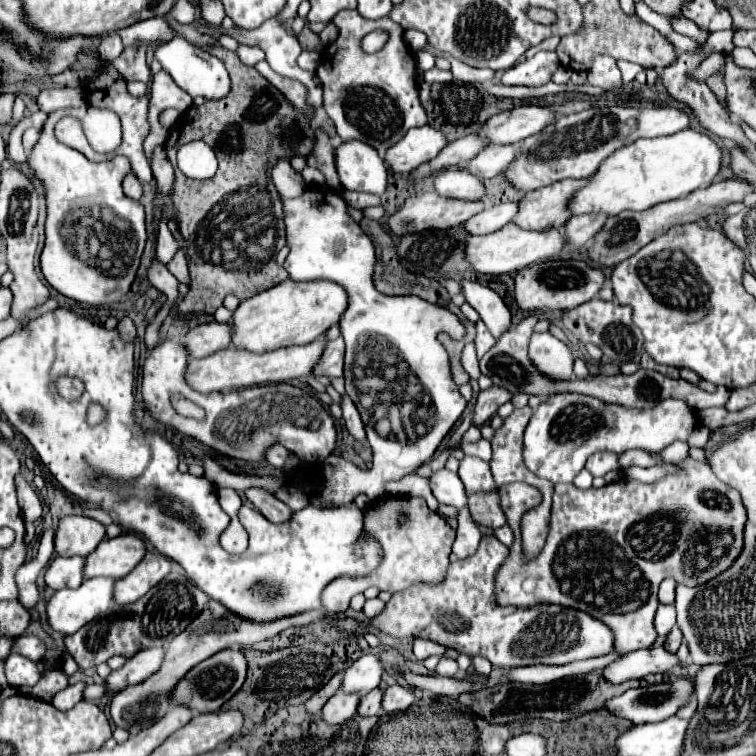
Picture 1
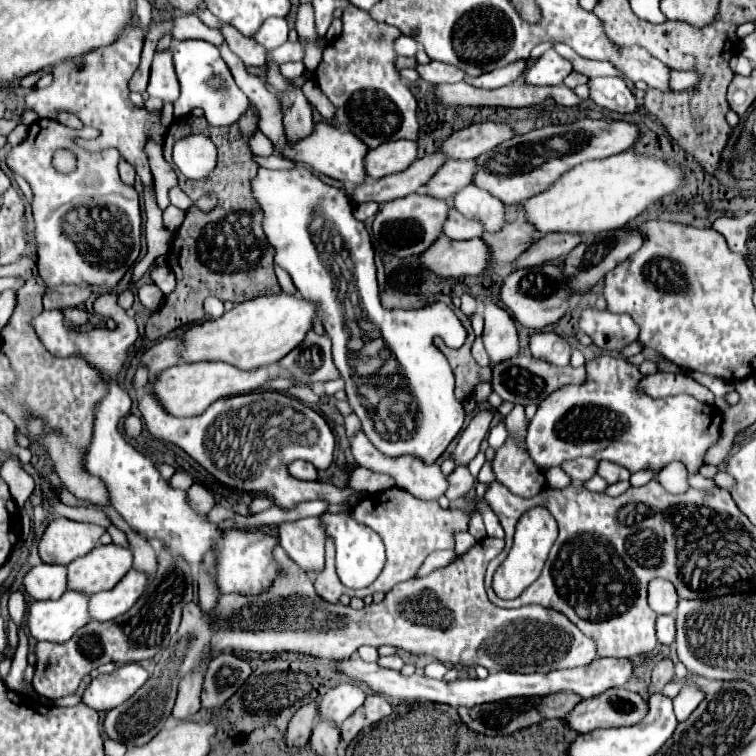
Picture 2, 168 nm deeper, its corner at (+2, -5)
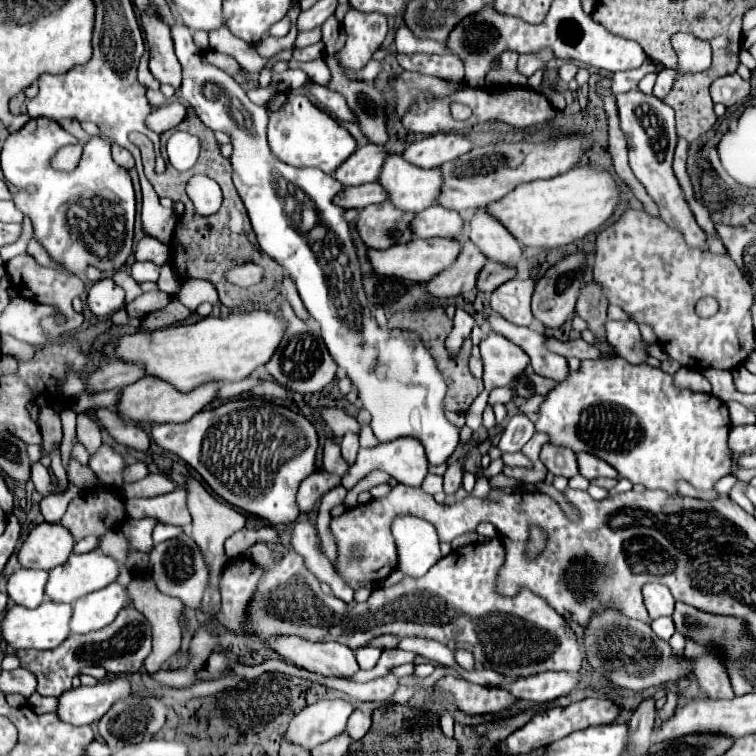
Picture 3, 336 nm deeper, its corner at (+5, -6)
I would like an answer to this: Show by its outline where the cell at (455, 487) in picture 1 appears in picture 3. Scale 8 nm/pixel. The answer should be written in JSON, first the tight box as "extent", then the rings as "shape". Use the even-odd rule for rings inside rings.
{"extent":[341,436,429,490],"shape":[[[403,436],[401,440],[393,440],[389,444],[379,444],[377,448],[371,448],[371,450],[361,448],[359,456],[357,456],[357,462],[349,468],[349,472],[345,474],[345,478],[341,480],[341,484],[347,490],[351,490],[363,476],[367,476],[371,470],[379,468],[379,470],[385,470],[387,474],[391,474],[397,482],[417,488],[417,486],[421,486],[423,478],[427,476],[427,466],[429,466],[429,462],[425,458],[423,444],[419,440],[413,440],[413,436]]]}

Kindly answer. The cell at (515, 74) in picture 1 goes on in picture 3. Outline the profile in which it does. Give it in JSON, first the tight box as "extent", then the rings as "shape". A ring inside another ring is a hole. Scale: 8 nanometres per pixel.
{"extent":[559,62,577,84],"shape":[[[565,62],[565,64],[561,64],[559,66],[559,80],[563,82],[563,84],[569,84],[573,78],[575,78],[575,74],[577,74],[577,64],[575,62]]]}

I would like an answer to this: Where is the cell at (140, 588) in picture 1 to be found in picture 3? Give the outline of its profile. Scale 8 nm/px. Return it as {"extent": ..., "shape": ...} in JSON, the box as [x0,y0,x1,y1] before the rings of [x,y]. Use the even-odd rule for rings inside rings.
{"extent":[71,582,127,634],"shape":[[[113,582],[97,592],[91,592],[89,596],[79,598],[73,604],[73,616],[71,616],[71,632],[73,634],[85,634],[93,630],[105,628],[117,614],[123,610],[127,600],[125,586]]]}

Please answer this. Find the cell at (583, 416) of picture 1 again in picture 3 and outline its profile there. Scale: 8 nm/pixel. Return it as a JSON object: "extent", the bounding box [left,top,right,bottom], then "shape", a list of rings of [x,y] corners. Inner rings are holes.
{"extent":[535,358,733,494],"shape":[[[613,358],[613,360],[583,360],[581,362],[581,370],[579,372],[571,372],[571,376],[559,384],[555,390],[551,390],[547,394],[547,400],[541,404],[539,408],[539,420],[535,424],[535,430],[549,434],[549,440],[553,444],[559,446],[569,446],[573,452],[589,452],[593,456],[599,456],[603,460],[607,460],[621,478],[627,478],[631,484],[641,484],[649,490],[665,490],[669,494],[677,494],[677,482],[683,480],[687,484],[691,484],[697,490],[713,490],[713,486],[727,474],[731,474],[731,464],[733,464],[733,452],[729,450],[727,438],[729,438],[729,430],[731,430],[731,420],[729,420],[729,410],[725,406],[723,400],[719,400],[713,394],[701,394],[701,392],[689,392],[687,388],[677,388],[673,384],[673,376],[663,372],[661,368],[653,368],[649,364],[639,364],[633,366],[623,358]]]}

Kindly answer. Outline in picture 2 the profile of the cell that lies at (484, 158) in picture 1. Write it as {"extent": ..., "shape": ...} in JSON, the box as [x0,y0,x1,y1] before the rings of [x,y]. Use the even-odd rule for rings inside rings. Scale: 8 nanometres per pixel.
{"extent":[428,159,476,199],"shape":[[[448,159],[438,173],[428,181],[428,193],[438,199],[450,199],[456,191],[470,185],[476,175],[476,161]]]}

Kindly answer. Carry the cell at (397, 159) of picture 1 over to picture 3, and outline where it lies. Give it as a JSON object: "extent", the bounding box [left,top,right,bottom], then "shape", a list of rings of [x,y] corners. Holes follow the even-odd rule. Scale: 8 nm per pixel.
{"extent":[333,144,385,186],"shape":[[[365,144],[357,148],[353,156],[349,156],[349,160],[345,160],[341,168],[337,168],[337,172],[333,172],[333,178],[343,186],[359,186],[375,182],[381,172],[383,158],[385,158],[383,146],[377,148],[377,144]]]}

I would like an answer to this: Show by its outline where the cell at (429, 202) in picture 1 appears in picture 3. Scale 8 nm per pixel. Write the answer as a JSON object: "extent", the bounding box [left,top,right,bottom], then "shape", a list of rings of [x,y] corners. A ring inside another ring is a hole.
{"extent":[357,202,413,250],"shape":[[[389,202],[371,204],[357,216],[357,234],[369,248],[383,250],[413,238],[413,232],[409,230],[411,218],[411,212],[397,210]]]}

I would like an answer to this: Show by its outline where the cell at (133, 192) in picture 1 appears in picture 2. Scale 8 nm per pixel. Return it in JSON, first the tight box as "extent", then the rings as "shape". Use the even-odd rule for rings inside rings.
{"extent":[118,161,136,185],"shape":[[[120,161],[120,165],[118,165],[118,169],[120,169],[120,179],[126,183],[126,185],[134,185],[134,177],[136,177],[136,171],[134,171],[134,167],[128,163],[128,161]]]}

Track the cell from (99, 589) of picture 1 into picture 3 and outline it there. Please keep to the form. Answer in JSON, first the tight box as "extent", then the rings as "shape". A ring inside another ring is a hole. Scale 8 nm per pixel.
{"extent":[1,600,73,650],"shape":[[[51,600],[41,602],[37,608],[21,608],[21,606],[9,606],[5,612],[5,618],[1,620],[1,636],[13,650],[21,648],[35,648],[35,650],[51,650],[57,648],[67,636],[69,636],[69,620],[71,620],[73,608],[71,604],[57,604]]]}

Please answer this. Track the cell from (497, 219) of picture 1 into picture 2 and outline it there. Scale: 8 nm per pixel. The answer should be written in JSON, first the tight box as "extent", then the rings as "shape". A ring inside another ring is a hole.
{"extent":[444,209,484,239],"shape":[[[450,209],[448,221],[444,223],[444,235],[450,239],[474,239],[484,235],[484,225],[476,219],[466,219],[456,209]]]}

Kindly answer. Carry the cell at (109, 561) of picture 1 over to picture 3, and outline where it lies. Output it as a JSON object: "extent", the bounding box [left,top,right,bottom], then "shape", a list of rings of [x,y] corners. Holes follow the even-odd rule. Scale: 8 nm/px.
{"extent":[45,550,117,604],"shape":[[[101,550],[71,554],[65,564],[49,572],[49,584],[45,588],[47,598],[53,602],[73,604],[77,598],[115,582],[117,570],[117,562]]]}

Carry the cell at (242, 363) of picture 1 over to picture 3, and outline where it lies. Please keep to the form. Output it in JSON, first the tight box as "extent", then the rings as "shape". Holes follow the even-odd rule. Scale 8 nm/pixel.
{"extent":[117,376,217,424],"shape":[[[143,376],[135,384],[129,384],[121,388],[119,392],[119,402],[117,402],[117,414],[125,420],[131,420],[135,424],[149,422],[149,424],[161,424],[161,422],[187,422],[191,420],[197,412],[201,412],[207,404],[215,400],[217,384],[203,384],[191,392],[179,392],[171,384],[153,378],[153,376]]]}

